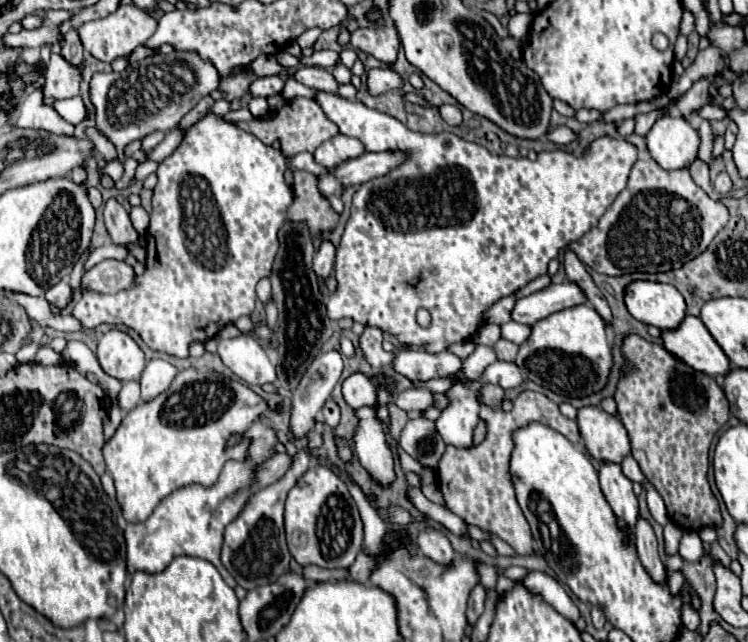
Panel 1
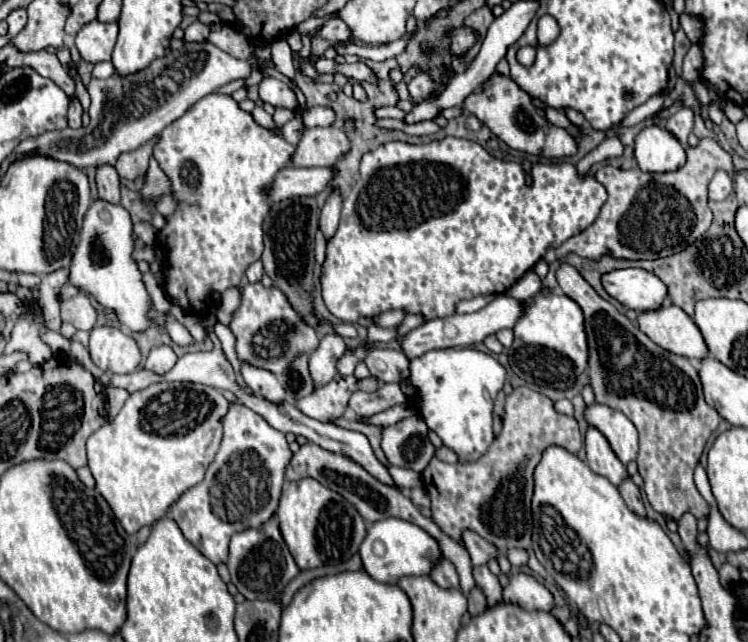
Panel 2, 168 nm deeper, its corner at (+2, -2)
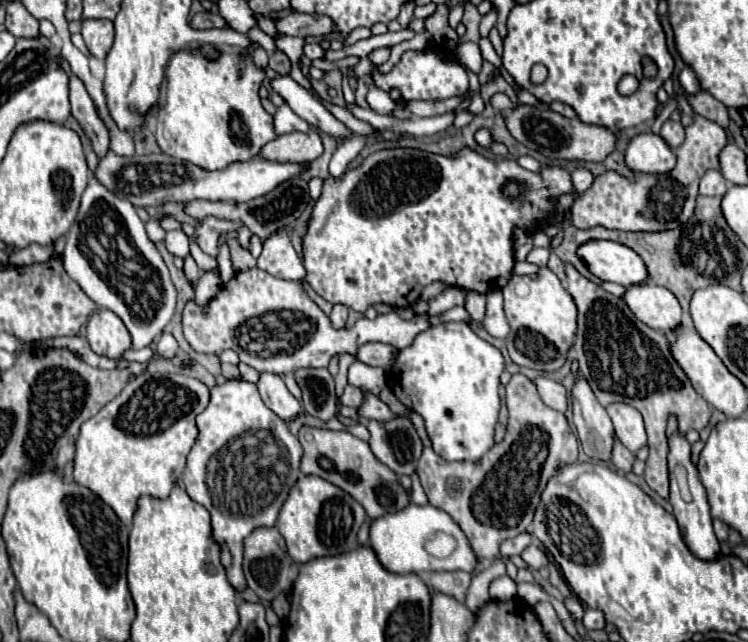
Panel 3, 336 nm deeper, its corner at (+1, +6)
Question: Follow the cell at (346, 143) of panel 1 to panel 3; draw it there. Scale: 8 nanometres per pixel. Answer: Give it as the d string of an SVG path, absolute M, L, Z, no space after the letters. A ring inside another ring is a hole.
M317 129L307 133L287 133L279 135L277 141L271 141L261 149L261 157L269 161L305 161L311 163L323 153L323 143Z

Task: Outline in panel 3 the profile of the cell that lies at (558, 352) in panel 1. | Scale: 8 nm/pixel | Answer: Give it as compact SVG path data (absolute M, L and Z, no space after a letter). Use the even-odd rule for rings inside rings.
M543 267L537 275L525 275L525 277L513 275L509 279L509 285L505 285L505 289L503 289L503 297L505 297L505 315L507 315L509 325L511 325L511 333L507 335L505 343L507 343L507 351L509 351L509 357L513 359L513 363L517 363L521 367L535 369L535 371L557 371L557 369L561 369L565 365L567 351L575 343L577 305L575 305L573 297L561 285L557 275L551 273L547 267Z

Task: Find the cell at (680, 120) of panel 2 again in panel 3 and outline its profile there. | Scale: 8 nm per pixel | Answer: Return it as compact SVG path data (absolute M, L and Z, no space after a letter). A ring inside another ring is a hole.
M665 121L661 127L661 137L671 145L671 149L677 149L685 139L685 127L679 121Z

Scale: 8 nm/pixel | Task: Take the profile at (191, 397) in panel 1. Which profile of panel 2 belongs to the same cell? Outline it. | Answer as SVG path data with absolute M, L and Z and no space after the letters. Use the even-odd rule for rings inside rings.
M162 381L148 389L136 391L124 403L120 413L104 423L86 441L88 469L96 481L96 491L108 501L116 519L122 523L128 535L134 535L142 527L156 525L166 511L178 501L178 497L204 479L208 465L212 463L222 439L222 417L228 413L230 403L226 397L206 385L170 383Z

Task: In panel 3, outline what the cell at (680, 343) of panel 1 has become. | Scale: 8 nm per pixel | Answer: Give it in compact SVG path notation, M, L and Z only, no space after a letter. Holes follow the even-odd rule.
M633 285L623 295L633 315L665 335L673 333L681 325L681 305L677 297L659 285Z

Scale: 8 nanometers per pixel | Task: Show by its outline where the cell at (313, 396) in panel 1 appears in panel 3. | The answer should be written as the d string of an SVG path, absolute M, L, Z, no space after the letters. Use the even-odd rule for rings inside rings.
M333 305L333 311L331 311L329 319L331 319L331 323L333 323L335 329L343 329L345 327L347 313L349 313L349 309L345 305Z

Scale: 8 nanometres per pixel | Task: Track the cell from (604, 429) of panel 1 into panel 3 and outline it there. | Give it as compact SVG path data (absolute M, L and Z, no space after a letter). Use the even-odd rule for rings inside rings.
M611 403L611 405L607 405L607 413L609 413L611 421L613 421L617 439L629 451L637 453L647 441L641 413L637 409L633 409L631 405L625 405L625 403Z

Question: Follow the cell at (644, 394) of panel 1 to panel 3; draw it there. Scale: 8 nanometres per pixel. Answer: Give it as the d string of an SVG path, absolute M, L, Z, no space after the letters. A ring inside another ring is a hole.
M565 263L565 275L567 291L571 293L579 309L579 327L573 347L579 371L589 381L601 405L621 401L635 407L643 415L649 447L645 481L657 495L669 499L669 437L665 435L667 421L671 415L675 415L677 429L701 431L711 419L711 409L707 401L697 395L689 377L673 359L669 341L661 331L655 331L637 321L623 299L613 297L593 281L585 279L571 263Z

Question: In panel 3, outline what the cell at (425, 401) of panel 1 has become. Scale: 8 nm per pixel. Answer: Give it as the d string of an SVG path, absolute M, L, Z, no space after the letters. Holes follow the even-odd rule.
M347 385L347 387L345 387L345 393L343 393L343 397L341 397L339 403L341 403L341 405L347 405L347 407L361 407L361 405L365 403L365 393L363 393L363 389L359 389L359 387Z

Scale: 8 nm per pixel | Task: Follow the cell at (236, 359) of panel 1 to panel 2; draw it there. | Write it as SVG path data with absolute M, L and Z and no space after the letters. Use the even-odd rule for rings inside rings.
M242 363L242 377L244 377L248 389L252 389L252 393L262 395L266 401L282 403L286 399L284 387L278 383L274 373L258 369L250 363Z

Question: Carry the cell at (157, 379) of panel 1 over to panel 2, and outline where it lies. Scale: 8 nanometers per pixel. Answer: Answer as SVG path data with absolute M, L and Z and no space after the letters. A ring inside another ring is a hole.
M160 345L160 347L154 347L146 359L146 369L152 369L156 373L166 373L174 367L174 363L178 361L176 353L172 351L172 347L168 345Z

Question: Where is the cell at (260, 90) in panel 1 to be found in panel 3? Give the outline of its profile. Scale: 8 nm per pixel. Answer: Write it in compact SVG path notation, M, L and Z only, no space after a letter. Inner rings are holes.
M277 75L275 79L271 79L271 89L275 93L279 93L283 97L283 101L301 117L305 119L309 125L333 135L333 137L339 137L339 139L345 139L345 137L351 137L353 133L343 125L339 123L327 109L321 101L317 101L305 87L301 87L291 75Z

